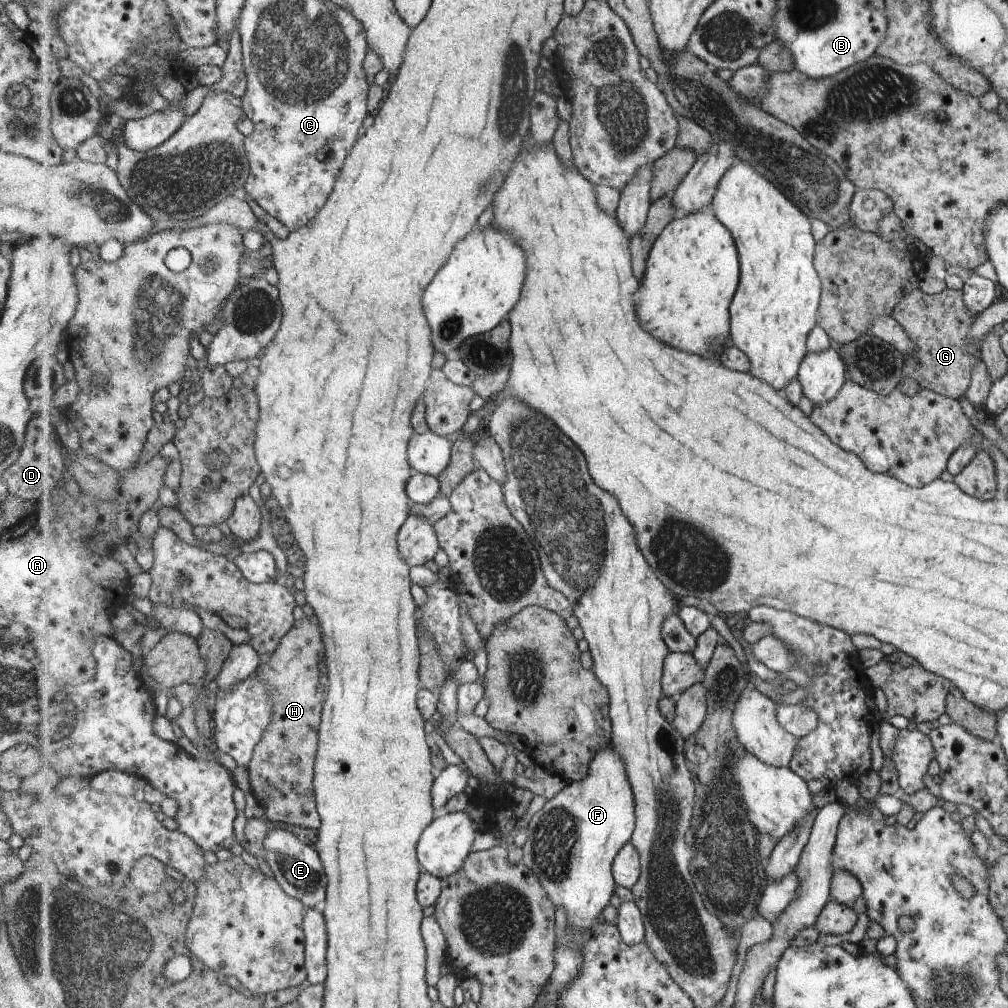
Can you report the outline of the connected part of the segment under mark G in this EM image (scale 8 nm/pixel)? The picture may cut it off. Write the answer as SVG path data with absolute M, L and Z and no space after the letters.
M943 289L928 295L920 290L912 290L893 309L891 316L904 328L907 336L914 342L916 349L911 355L903 355L903 378L913 379L921 389L929 389L940 395L957 399L963 395L971 380L972 366L980 358L981 341L973 343L968 340L968 330L976 316L970 314L961 301L961 289Z

